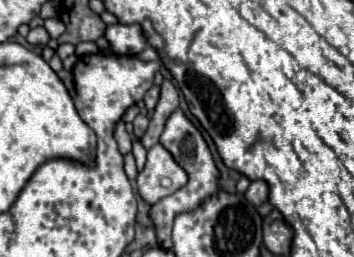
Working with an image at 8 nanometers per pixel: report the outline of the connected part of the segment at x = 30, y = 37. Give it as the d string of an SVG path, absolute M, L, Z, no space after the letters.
M35 27L35 29L31 29L31 31L27 33L25 39L27 39L31 45L47 45L49 35L47 35L45 27Z

